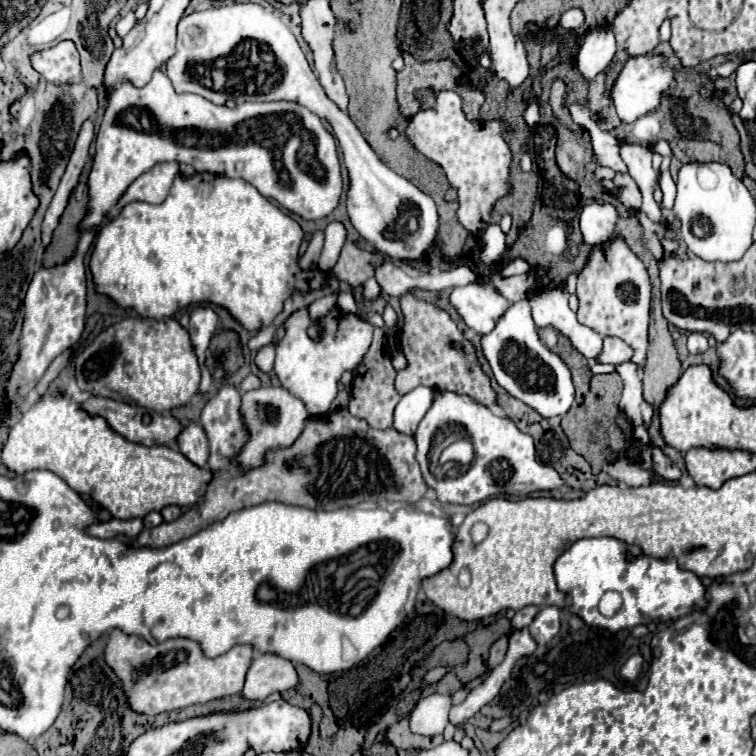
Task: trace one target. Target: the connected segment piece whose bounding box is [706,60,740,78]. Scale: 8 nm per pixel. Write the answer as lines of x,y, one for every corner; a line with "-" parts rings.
726,60
726,62
722,62
720,66
710,68
706,74
708,74
710,78
716,78
718,74
720,74
720,76
730,76
730,74
736,70
736,64
740,64
740,60

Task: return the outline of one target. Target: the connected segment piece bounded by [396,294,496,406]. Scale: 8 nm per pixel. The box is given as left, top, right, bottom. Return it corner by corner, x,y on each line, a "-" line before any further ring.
412,294
402,296
404,324
398,336
400,350
408,358
408,366
396,376
398,394
408,394
416,386
428,386
436,390
452,390
456,394
466,394
484,406
492,406
496,394
490,388
490,378
480,370
474,354
474,346
462,336
448,312
438,306
418,300

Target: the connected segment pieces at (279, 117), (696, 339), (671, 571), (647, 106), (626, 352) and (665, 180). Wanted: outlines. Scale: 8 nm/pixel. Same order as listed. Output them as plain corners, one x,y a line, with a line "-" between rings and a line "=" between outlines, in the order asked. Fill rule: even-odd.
160,70
152,74
152,80
138,88
124,80
110,94
110,104
106,108
104,120
96,136
94,166
88,178
88,212
80,222
80,232
98,228
114,202
124,194
124,190
144,172
160,162
176,160
180,164
190,164
196,172
224,174
228,178
242,178
258,188
266,198
278,200
286,210
306,218
318,220
330,216
344,192
338,144
332,132
326,130
320,116
310,112
306,106
296,102
238,102
234,108
216,106
210,100
196,94
176,94
168,76
=
700,332
688,334
688,352
690,354
702,354
706,350
708,350
708,338
706,338
706,334
700,334
=
612,538
578,540
556,560
554,574
558,588
568,594
570,610
578,614
588,626
608,628
610,632
632,628
634,624
648,624
650,620
676,620
690,612
704,610
708,604
708,588
694,572
678,568
676,560
656,560
644,554
638,554
634,562
626,562
626,544
-
606,590
620,592
624,600
622,608
612,618
602,616
598,610
598,602
=
636,56
630,58
624,68
620,70
616,82
614,82
614,106
622,122
634,122
636,118
656,110
656,104
660,104
662,94
674,84
672,70
664,64
662,56
=
604,338
604,350
598,358
598,362
606,362
606,364
620,364
624,360
632,358
632,348
628,344
624,344
624,340
620,338
=
669,171
662,173
660,178
660,190
662,190
662,194
664,194
660,206
662,206
662,208
672,208
674,198
676,198
676,184
674,184
674,180
672,180

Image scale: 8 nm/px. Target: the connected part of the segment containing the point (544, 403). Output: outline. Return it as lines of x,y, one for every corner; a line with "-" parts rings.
528,300
512,304
498,320
492,332
480,338
482,354
488,360
496,382
514,398
522,400
542,416
562,416
574,404
574,386
568,366
550,352
538,338
530,316

